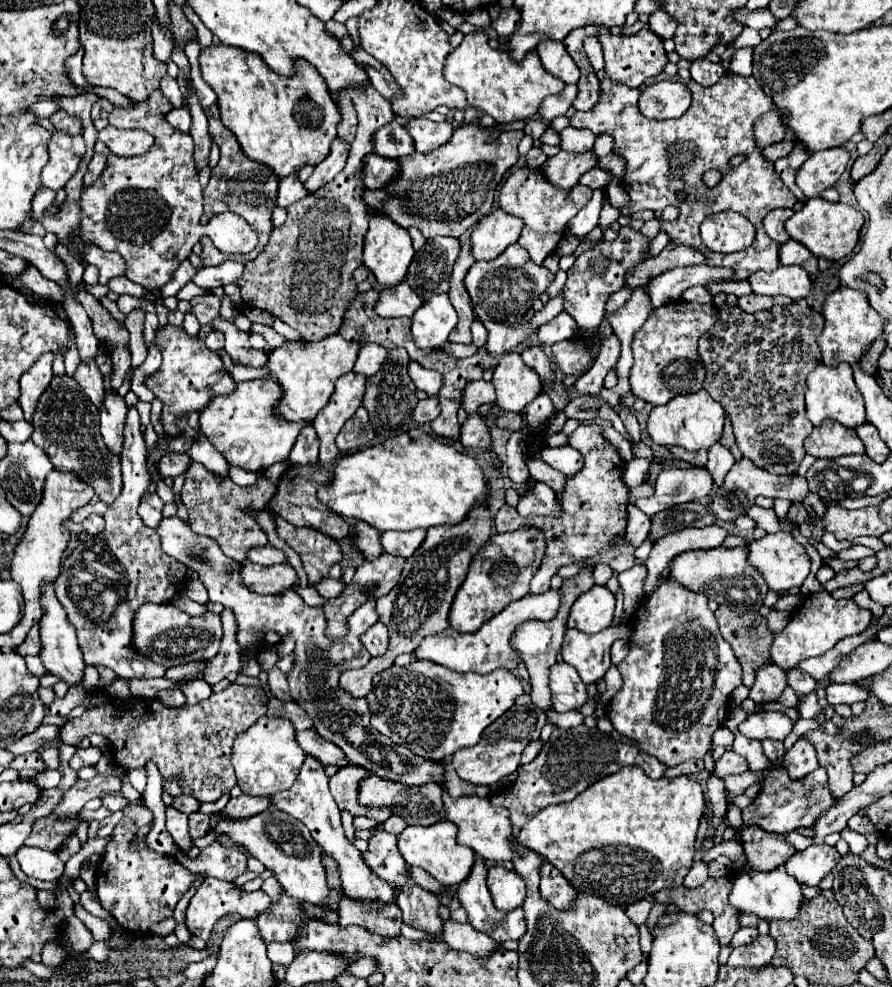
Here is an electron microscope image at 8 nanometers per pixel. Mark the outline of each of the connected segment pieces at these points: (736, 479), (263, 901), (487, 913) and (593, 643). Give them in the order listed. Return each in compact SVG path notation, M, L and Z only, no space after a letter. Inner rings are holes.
M742 459L736 461L732 465L732 469L728 471L722 487L716 489L716 493L710 497L708 509L712 511L712 515L718 521L734 521L740 515L746 515L746 511L754 505L754 499L758 495L764 497L780 497L780 499L788 499L788 501L804 501L808 493L808 483L798 477L798 475L770 475L768 471L762 471L760 467L754 467L754 463L750 463L750 459Z
M204 879L204 883L198 887L198 891L194 893L194 897L190 899L190 905L186 909L186 927L190 929L192 935L208 941L212 935L212 929L220 917L238 913L242 919L256 919L270 907L270 903L272 903L270 897L262 889L248 893L234 883L226 883L220 879Z
M476 857L474 865L472 865L472 871L470 875L458 885L456 889L456 895L462 903L462 907L466 909L468 913L468 921L470 925L476 929L476 931L482 931L486 935L490 935L494 941L498 943L504 943L508 939L520 939L524 933L526 933L526 921L522 917L522 909L514 909L514 911L508 911L508 913L502 913L498 911L494 905L492 905L492 897L490 897L490 891L488 891L488 885L486 885L486 861L482 857Z
M608 627L602 633L582 635L580 631L566 631L562 643L562 659L570 663L586 685L604 677L610 667L610 647L616 639L628 639L630 627Z

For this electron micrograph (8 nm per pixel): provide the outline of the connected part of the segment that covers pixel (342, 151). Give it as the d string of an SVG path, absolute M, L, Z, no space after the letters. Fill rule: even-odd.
M336 137L332 141L332 145L330 145L328 157L322 163L318 163L318 167L314 169L310 179L304 183L308 193L314 193L320 187L324 187L326 183L330 183L344 169L346 161L348 161L348 153L350 153L350 143L342 141L340 137Z

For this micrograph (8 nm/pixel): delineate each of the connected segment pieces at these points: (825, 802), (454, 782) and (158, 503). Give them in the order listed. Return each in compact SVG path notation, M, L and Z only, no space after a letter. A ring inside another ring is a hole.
M778 767L774 771L774 779L770 779L770 783L766 783L766 787L760 789L758 797L746 809L742 809L742 819L744 823L754 823L770 833L782 835L798 827L810 827L814 819L832 805L834 805L834 797L828 791L828 777L824 767L818 767L814 775L806 775L806 779L800 779L798 783L790 783L786 771Z
M446 757L442 763L444 763L444 767L446 767L444 785L446 785L446 789L448 789L448 793L450 793L452 797L462 797L462 795L472 795L472 793L476 793L476 795L480 795L480 797L488 797L488 795L490 795L490 789L488 789L488 787L474 787L472 783L466 783L464 779L460 779L460 777L456 775L452 763L450 763L450 757Z
M154 493L146 499L140 501L140 507L138 507L138 513L142 517L142 521L148 525L148 527L156 527L158 525L158 519L162 519L160 511L164 507L164 501Z

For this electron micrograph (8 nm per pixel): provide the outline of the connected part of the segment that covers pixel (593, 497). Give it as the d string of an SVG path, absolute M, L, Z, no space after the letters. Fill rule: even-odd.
M580 423L578 429L568 437L568 445L582 453L584 467L570 475L564 491L556 495L556 501L562 507L560 517L520 517L516 507L510 507L508 503L504 503L494 517L498 533L514 531L520 525L536 525L546 535L546 557L530 583L530 593L548 591L550 579L560 567L598 555L602 549L610 547L618 535L622 537L626 529L628 489L622 483L622 471L626 463L620 459L616 447L604 437L604 427L596 423Z

